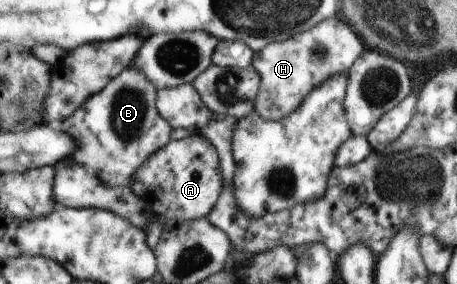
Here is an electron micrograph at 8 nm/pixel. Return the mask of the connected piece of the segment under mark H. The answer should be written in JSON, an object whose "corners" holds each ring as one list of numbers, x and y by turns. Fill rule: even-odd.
{"corners":[[340,16,328,18,288,40,271,42,264,49,255,51,252,65,260,75,261,90,258,90,258,96,254,100,254,112,260,118,280,122,282,118,292,114,298,106,302,106,302,100,310,94,310,90,314,90,334,74,347,72,365,49,362,38],[268,92,270,96,274,96,274,92,276,96,278,92,282,92,280,108,276,108,274,102,262,100,266,98]]}

